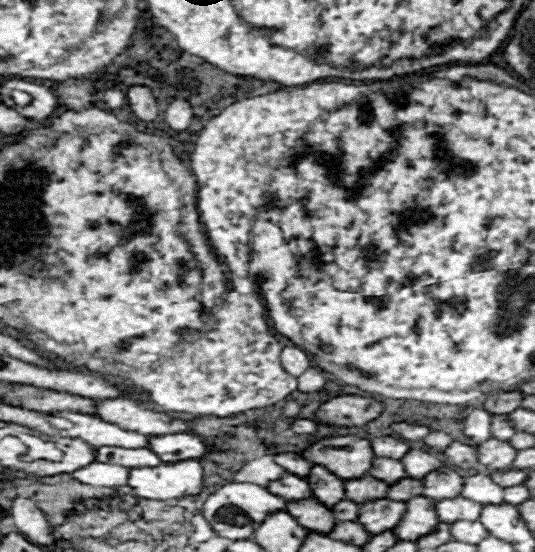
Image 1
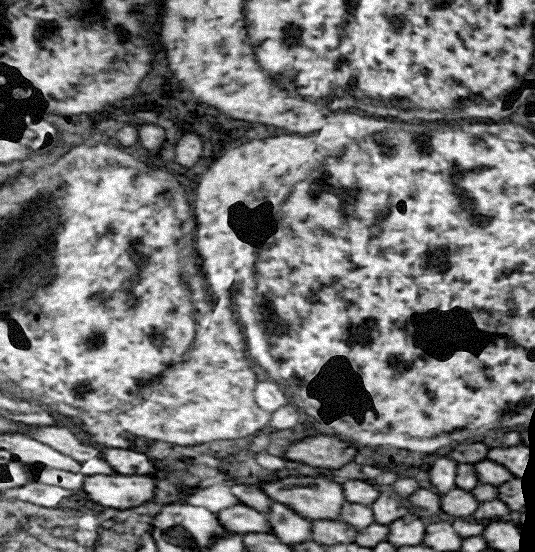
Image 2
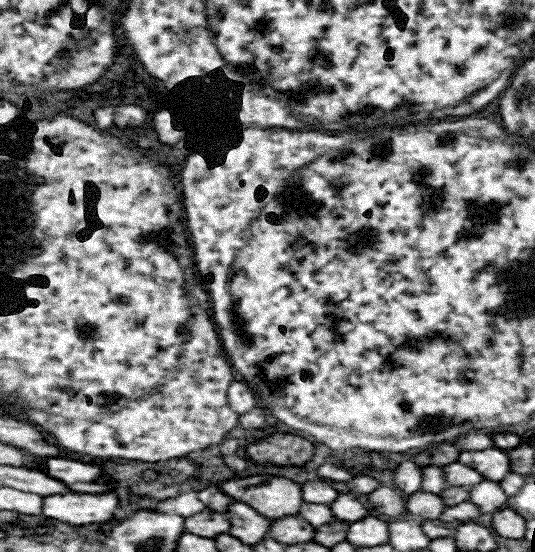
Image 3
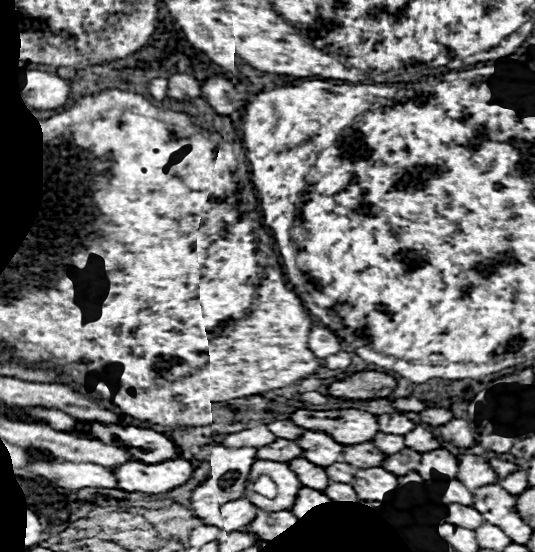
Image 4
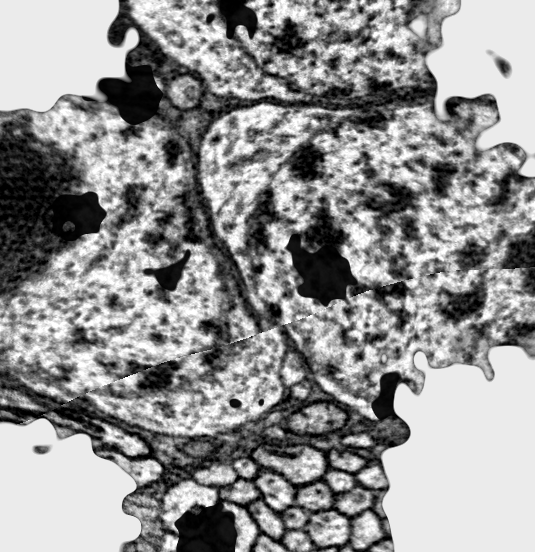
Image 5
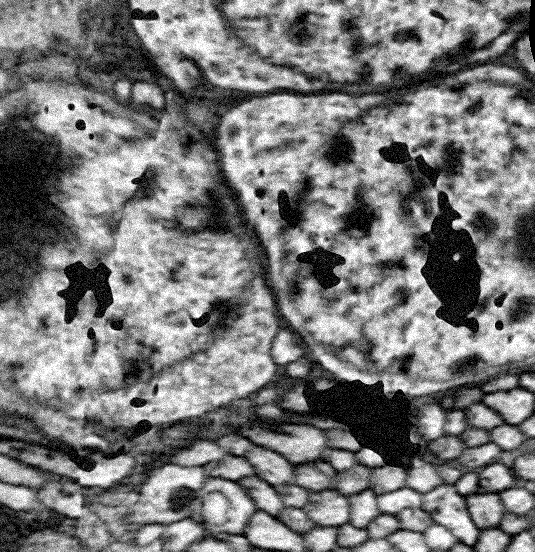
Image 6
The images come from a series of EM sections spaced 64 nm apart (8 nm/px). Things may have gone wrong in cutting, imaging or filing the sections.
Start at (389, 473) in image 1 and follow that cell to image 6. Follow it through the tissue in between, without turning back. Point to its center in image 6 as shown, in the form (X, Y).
(340, 460)

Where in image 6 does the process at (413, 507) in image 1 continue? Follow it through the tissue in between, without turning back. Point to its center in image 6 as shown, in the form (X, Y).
(363, 507)

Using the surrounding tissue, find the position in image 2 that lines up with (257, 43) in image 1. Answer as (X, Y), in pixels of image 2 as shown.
(276, 89)

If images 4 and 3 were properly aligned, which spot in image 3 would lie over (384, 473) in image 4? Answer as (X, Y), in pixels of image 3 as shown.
(310, 547)

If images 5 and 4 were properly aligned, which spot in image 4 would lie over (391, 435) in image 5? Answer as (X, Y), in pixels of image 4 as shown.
(434, 396)

